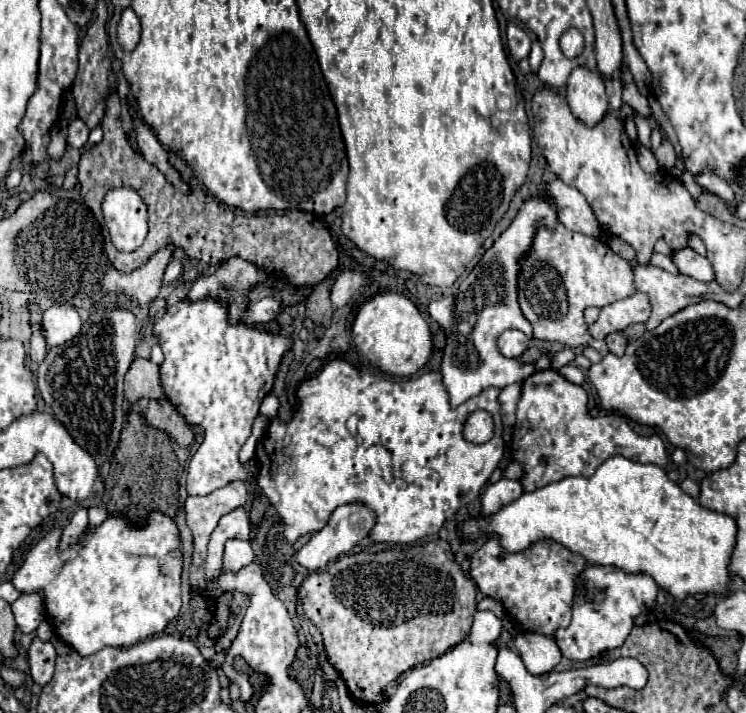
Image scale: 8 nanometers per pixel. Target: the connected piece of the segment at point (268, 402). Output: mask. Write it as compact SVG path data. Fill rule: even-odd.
M273 393L267 395L261 405L261 415L265 415L267 419L273 419L277 415L277 409L279 409L279 397Z

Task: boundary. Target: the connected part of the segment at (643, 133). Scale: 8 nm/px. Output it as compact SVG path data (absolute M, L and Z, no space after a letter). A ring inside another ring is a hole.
M634 111L633 116L632 116L635 125L637 127L638 131L638 142L646 147L647 149L652 150L651 148L651 141L650 141L650 136L651 136L651 127L649 123L645 120L645 118L638 113Z

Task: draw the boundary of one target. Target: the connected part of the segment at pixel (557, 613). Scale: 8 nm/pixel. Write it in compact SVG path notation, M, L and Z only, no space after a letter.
M485 541L471 557L469 575L483 595L503 603L507 613L519 621L521 629L551 635L559 625L563 627L571 621L575 577L583 571L585 565L587 561L583 557L551 541L535 543L531 549L517 555L503 553L497 541Z

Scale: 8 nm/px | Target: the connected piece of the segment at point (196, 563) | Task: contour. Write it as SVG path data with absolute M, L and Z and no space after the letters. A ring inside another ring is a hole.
M231 481L229 485L203 495L203 497L187 497L185 501L185 519L187 525L191 529L193 535L193 557L191 557L191 569L189 569L189 589L193 593L203 595L205 591L205 559L207 559L207 543L209 543L209 535L213 533L213 529L217 527L219 519L227 513L231 513L237 507L243 507L247 501L247 487L243 481Z

